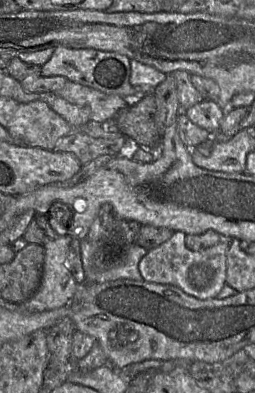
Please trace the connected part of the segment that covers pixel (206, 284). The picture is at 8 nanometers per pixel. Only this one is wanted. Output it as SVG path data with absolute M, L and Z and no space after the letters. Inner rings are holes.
M176 231L170 239L147 252L139 262L139 271L144 281L174 285L198 299L216 298L226 284L226 255L231 241L193 251L186 246L186 234Z

